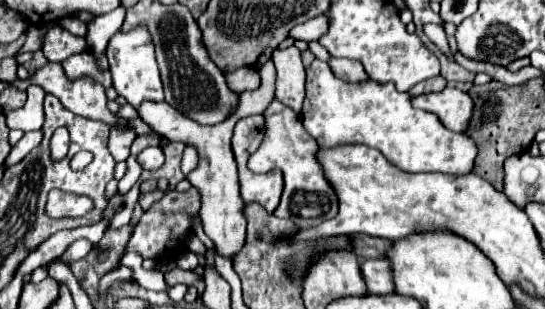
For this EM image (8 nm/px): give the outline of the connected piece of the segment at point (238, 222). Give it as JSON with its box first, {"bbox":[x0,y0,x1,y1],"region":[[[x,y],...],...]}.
{"bbox":[138,60,276,257],"region":[[[272,60],[266,61],[260,67],[260,77],[264,79],[264,83],[256,91],[242,93],[242,103],[238,105],[234,115],[228,117],[224,123],[218,123],[218,125],[200,125],[200,123],[188,119],[186,115],[182,115],[180,111],[172,109],[168,103],[150,103],[150,101],[146,101],[138,107],[138,113],[140,113],[142,121],[146,121],[156,133],[168,137],[170,141],[180,141],[180,143],[196,147],[198,165],[196,165],[196,169],[190,171],[188,181],[194,187],[198,187],[200,193],[202,193],[200,217],[202,217],[202,223],[204,223],[204,233],[214,241],[216,249],[226,257],[232,257],[244,245],[244,237],[246,237],[246,219],[244,219],[244,213],[242,213],[244,201],[240,197],[236,161],[234,161],[232,143],[230,143],[232,129],[234,129],[234,125],[240,117],[250,115],[250,111],[262,113],[272,103],[274,91],[276,91],[276,69],[274,69]]]}

